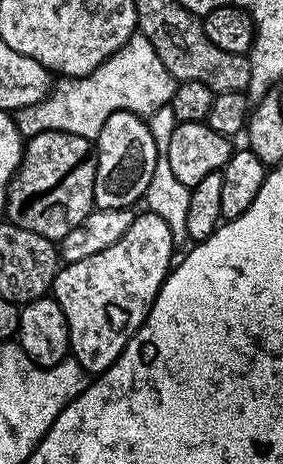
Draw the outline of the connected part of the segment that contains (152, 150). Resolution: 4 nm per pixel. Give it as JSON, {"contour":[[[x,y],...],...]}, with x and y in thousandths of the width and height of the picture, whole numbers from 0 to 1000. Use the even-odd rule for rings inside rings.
{"contour":[[[445,237],[378,250],[378,267],[364,267],[350,293],[336,300],[336,321],[343,369],[336,371],[336,414],[329,416],[332,446],[350,453],[481,446],[481,435],[495,438],[509,429],[519,397],[534,397],[534,379],[548,379],[548,353],[555,351],[555,321],[523,261],[502,248],[466,246]]]}

